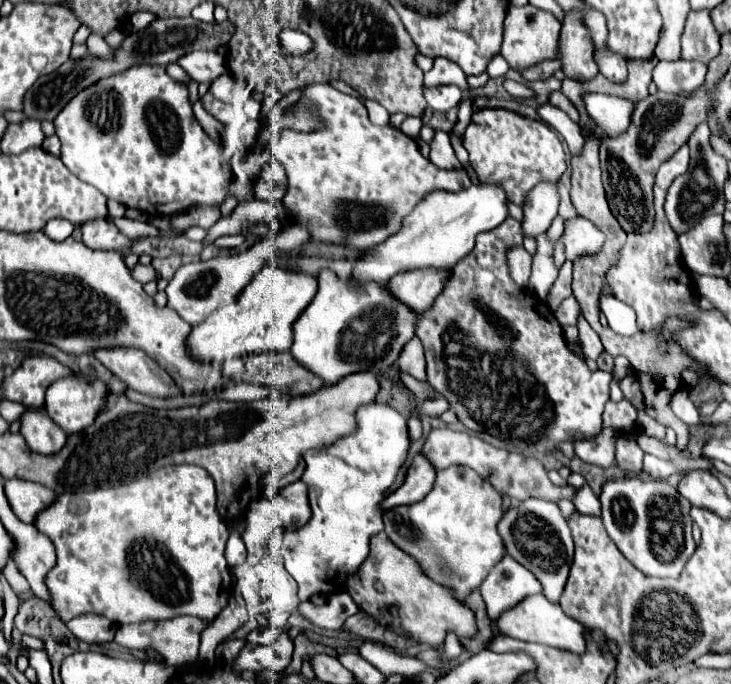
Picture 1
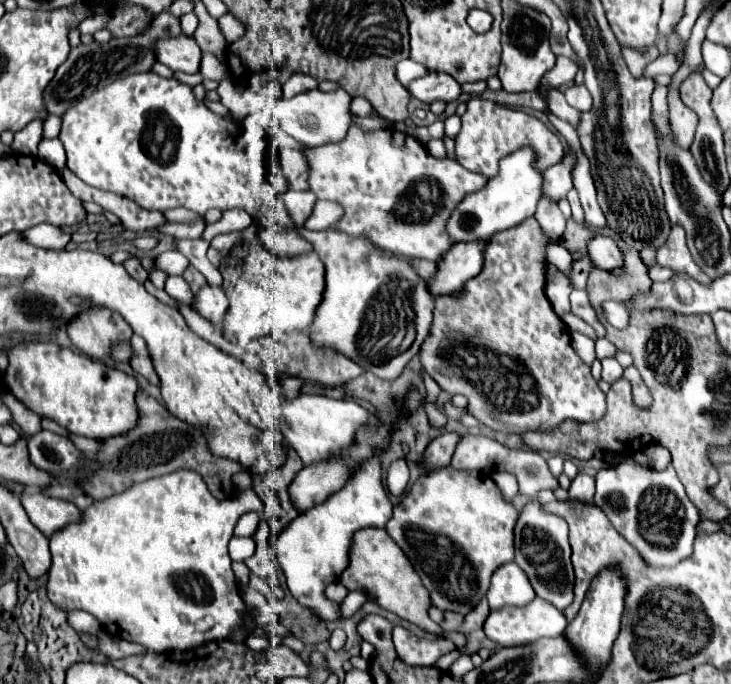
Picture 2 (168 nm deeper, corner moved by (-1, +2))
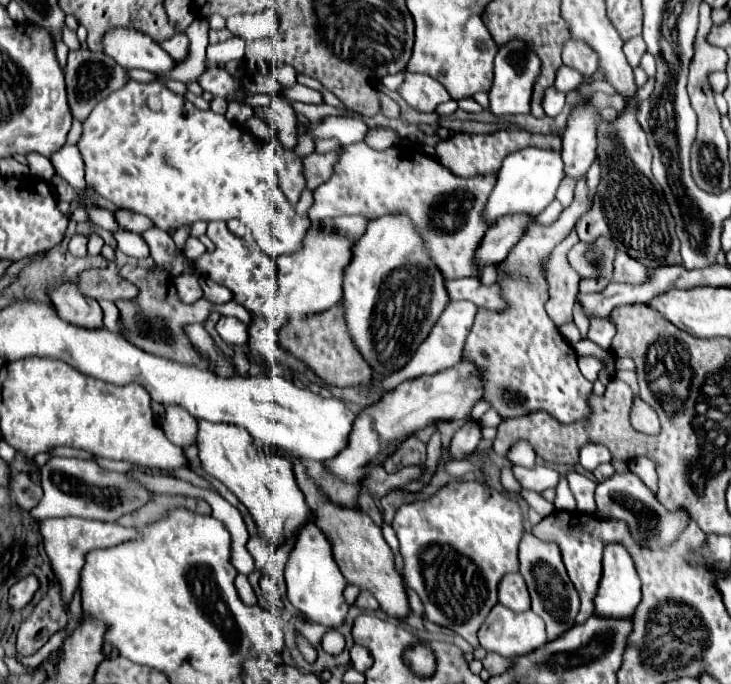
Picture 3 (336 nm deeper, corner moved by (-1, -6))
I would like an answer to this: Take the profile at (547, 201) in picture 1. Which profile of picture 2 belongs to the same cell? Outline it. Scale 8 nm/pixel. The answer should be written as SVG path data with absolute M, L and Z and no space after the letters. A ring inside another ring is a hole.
M568 153L558 165L552 165L544 171L544 185L542 185L542 197L552 199L558 203L560 199L566 197L566 193L574 187L572 185L572 167L574 167L574 157Z

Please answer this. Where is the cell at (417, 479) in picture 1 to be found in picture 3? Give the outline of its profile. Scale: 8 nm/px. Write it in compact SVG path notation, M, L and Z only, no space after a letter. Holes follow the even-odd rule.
M470 419L470 421L454 435L454 439L452 439L452 443L450 443L450 453L460 459L462 455L472 453L472 451L478 447L480 439L482 439L482 427L480 427L480 423L478 423L476 419Z

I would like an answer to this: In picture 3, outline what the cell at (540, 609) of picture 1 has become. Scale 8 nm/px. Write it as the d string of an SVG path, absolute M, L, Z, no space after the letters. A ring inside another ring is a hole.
M496 603L478 631L480 645L502 657L520 657L546 643L544 621L532 611L514 613Z

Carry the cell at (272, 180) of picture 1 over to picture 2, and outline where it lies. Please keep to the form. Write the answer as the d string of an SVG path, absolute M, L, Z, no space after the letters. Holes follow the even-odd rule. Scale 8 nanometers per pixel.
M282 149L280 151L280 169L288 181L288 187L294 191L308 189L306 183L306 159L296 149Z

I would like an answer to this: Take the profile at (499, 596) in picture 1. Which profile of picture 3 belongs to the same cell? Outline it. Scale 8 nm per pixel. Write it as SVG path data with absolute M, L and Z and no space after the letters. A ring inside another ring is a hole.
M508 573L500 585L498 585L498 601L502 605L506 605L508 609L522 613L530 609L530 597L528 597L528 589L524 585L524 579L520 577L520 573Z

